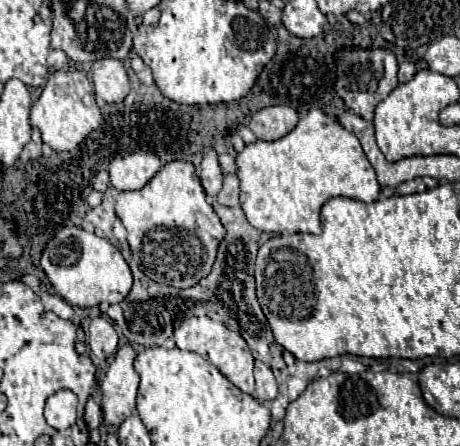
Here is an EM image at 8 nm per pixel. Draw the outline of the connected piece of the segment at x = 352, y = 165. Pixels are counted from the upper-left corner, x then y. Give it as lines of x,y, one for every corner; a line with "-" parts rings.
310,110
292,132
274,142
256,140
246,144
242,152
236,154
236,176
240,180
240,206
246,220
260,232
308,232
321,234
320,212
322,204
332,196
348,196
360,202
378,200
380,186
370,162
362,154
358,138
336,124
334,118
326,116
322,110

